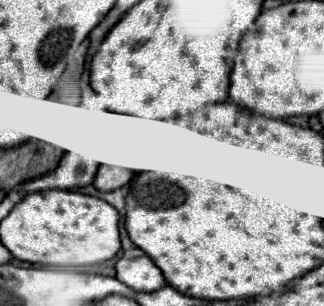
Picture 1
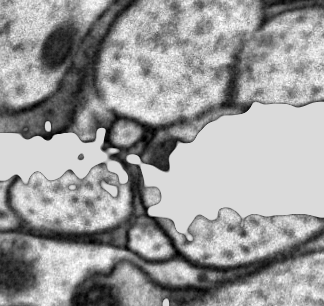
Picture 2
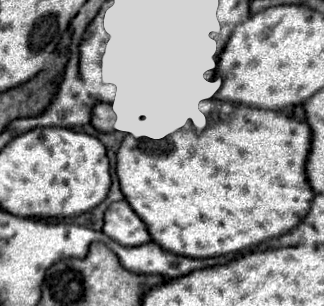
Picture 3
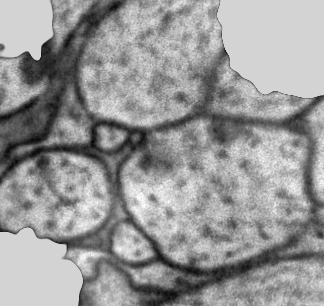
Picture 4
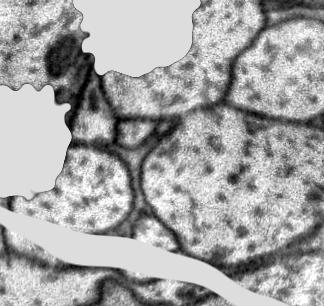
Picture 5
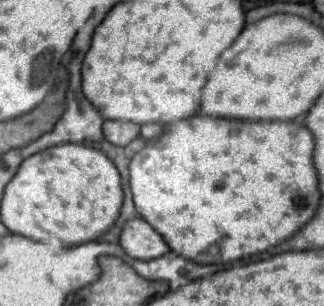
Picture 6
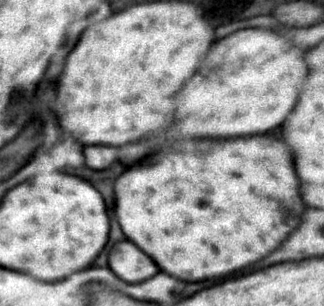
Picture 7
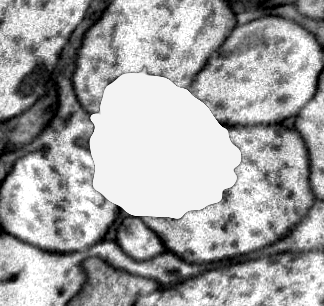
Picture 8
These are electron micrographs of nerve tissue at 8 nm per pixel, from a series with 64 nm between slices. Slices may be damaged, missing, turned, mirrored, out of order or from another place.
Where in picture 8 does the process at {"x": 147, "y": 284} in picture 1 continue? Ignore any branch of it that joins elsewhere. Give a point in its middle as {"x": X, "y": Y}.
{"x": 139, "y": 243}

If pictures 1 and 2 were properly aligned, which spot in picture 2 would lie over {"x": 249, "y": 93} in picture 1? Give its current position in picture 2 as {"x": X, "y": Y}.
{"x": 257, "y": 92}

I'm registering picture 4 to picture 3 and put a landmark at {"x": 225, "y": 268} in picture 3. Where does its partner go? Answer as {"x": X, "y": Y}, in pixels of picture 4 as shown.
{"x": 236, "y": 282}

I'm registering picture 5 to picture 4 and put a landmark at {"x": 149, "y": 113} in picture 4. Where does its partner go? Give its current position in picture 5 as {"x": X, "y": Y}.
{"x": 179, "y": 98}

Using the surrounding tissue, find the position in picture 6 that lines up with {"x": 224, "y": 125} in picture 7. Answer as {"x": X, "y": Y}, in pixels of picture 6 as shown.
{"x": 243, "y": 110}

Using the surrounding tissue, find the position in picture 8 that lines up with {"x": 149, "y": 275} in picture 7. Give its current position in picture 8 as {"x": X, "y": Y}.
{"x": 157, "y": 254}

